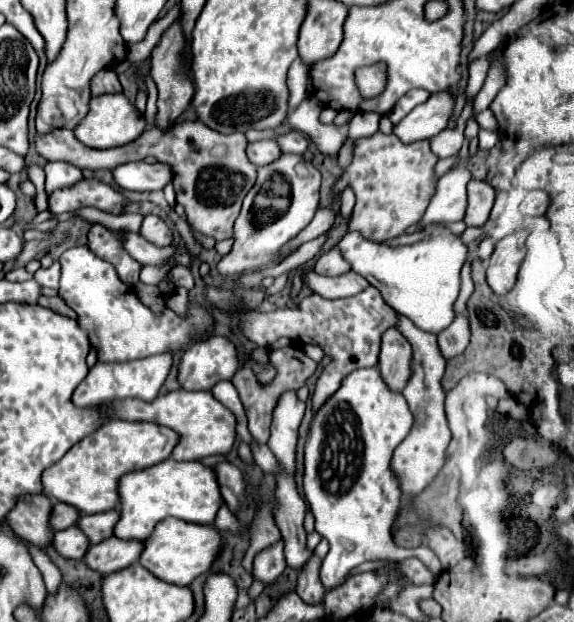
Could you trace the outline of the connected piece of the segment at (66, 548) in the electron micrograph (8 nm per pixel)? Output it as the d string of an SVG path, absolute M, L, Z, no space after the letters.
M68 527L64 531L56 531L54 535L54 547L60 551L60 555L68 559L82 559L86 555L86 549L90 547L86 535L80 527Z

